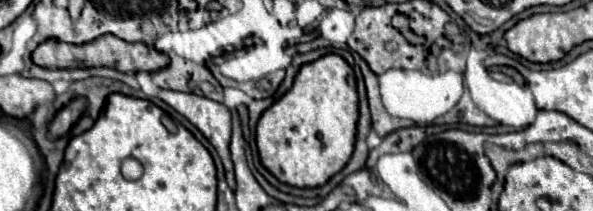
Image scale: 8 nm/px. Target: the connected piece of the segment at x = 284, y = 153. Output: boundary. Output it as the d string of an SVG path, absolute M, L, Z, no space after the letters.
M326 54L304 64L294 86L258 120L256 144L262 166L280 182L296 188L324 186L340 172L354 152L358 122L358 92L350 64L338 54Z

